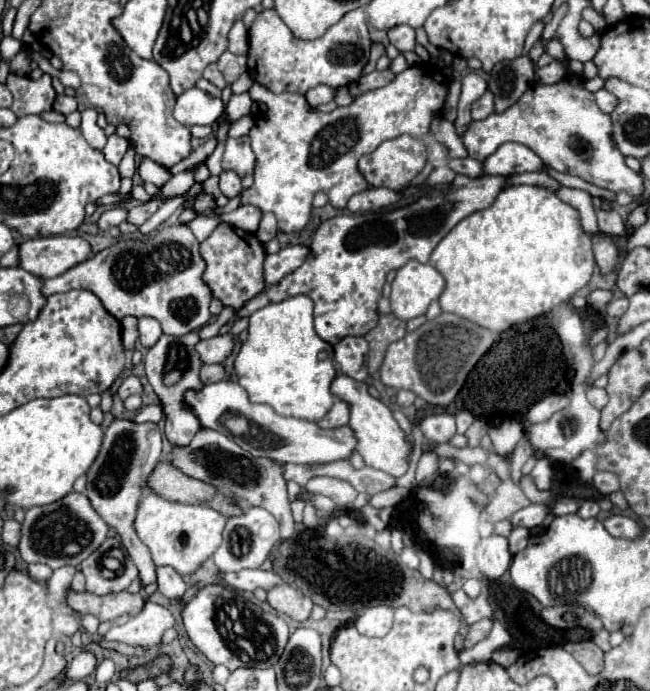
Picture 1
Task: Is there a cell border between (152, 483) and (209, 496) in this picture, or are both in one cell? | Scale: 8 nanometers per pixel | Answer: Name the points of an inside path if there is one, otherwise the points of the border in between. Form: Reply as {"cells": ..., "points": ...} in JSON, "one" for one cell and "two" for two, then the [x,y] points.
{"cells":"one","points":[[181,485]]}

